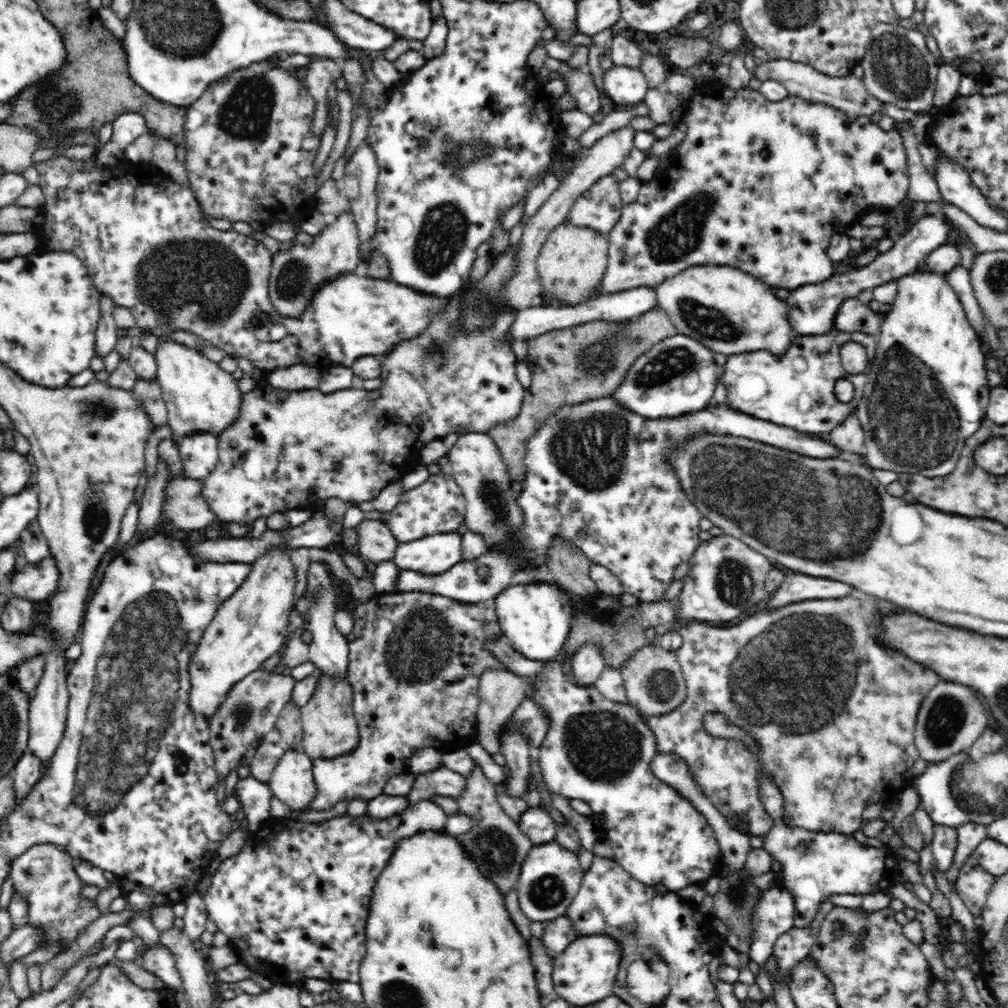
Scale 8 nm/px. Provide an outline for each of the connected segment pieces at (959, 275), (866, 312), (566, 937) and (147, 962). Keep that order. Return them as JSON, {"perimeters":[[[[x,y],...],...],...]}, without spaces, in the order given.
{"perimeters":[[[[962,266],[953,268],[950,272],[946,273],[946,281],[956,291],[956,295],[960,299],[962,307],[964,307],[964,312],[968,317],[969,323],[974,327],[980,338],[984,340],[986,319],[984,319],[983,310],[980,308],[975,297],[969,270]]],[[[847,298],[840,303],[833,316],[834,328],[843,331],[864,331],[869,335],[878,336],[883,317],[874,312],[868,304],[859,299]]],[[[562,915],[550,921],[541,940],[546,950],[545,954],[553,961],[559,958],[560,954],[564,953],[564,950],[567,950],[567,947],[578,937],[579,934],[572,919]]],[[[145,944],[145,948],[147,948],[147,950],[142,954],[142,961],[140,962],[142,968],[150,973],[155,973],[169,988],[181,990],[182,977],[180,977],[180,973],[175,965],[175,958],[172,956],[172,953],[168,951],[168,947],[164,947],[164,945],[160,944],[156,949],[148,950],[148,946]]]]}

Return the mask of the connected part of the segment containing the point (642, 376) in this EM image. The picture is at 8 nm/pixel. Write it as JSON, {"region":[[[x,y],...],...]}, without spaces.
{"region":[[[676,333],[657,342],[642,354],[628,370],[622,385],[614,391],[620,404],[645,418],[674,418],[710,406],[722,366],[714,361],[714,352],[700,341]]]}

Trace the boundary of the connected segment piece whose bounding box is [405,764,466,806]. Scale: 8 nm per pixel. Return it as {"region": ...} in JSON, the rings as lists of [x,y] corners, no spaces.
{"region":[[[442,764],[432,772],[417,775],[412,790],[405,797],[409,806],[422,800],[430,801],[434,796],[448,796],[456,801],[460,794],[464,794],[464,788],[466,777]]]}

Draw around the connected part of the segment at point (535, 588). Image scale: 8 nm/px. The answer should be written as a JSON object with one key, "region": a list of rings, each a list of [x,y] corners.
{"region":[[[536,581],[509,586],[493,600],[500,629],[512,648],[526,658],[550,661],[558,656],[571,629],[568,594],[555,583]]]}

